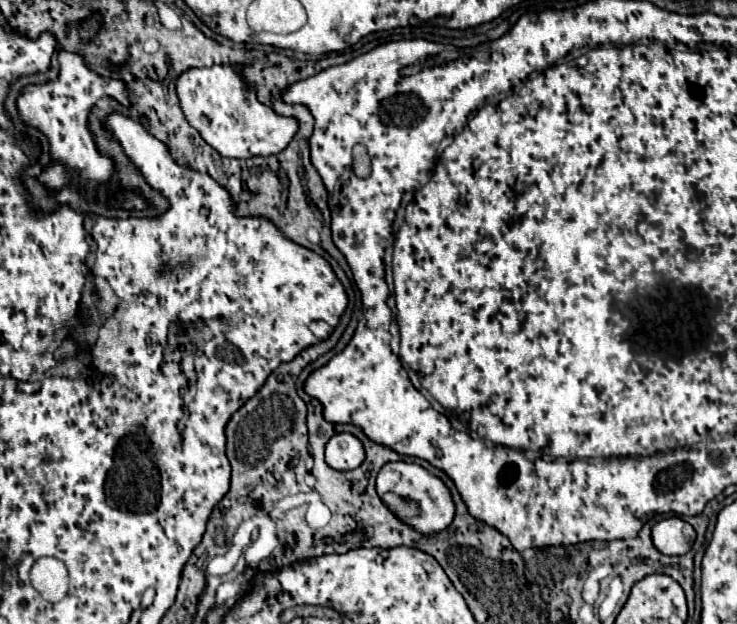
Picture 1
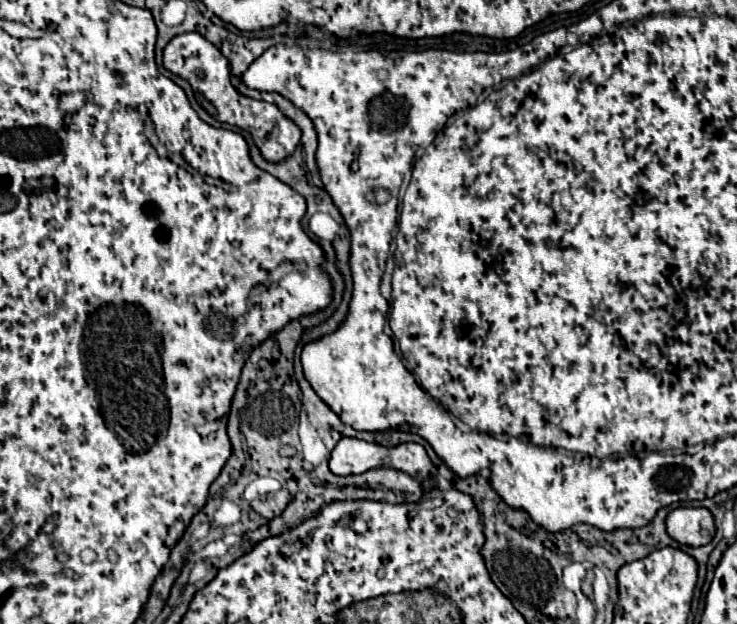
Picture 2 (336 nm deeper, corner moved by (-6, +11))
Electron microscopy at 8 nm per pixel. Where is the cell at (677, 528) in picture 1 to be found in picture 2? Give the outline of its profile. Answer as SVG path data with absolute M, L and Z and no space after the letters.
M677 508L669 512L667 534L683 546L705 546L715 536L713 516L707 508Z

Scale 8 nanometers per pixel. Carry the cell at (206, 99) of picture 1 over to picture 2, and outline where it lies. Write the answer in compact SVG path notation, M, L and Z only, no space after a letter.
M187 32L187 34L175 36L163 52L163 66L171 74L181 76L183 80L187 80L191 84L197 102L213 118L233 124L233 126L239 126L241 130L247 130L265 160L281 162L299 144L299 138L301 138L299 126L293 120L289 120L275 104L247 98L233 88L233 84L229 80L229 60L211 42L207 42L201 34Z

